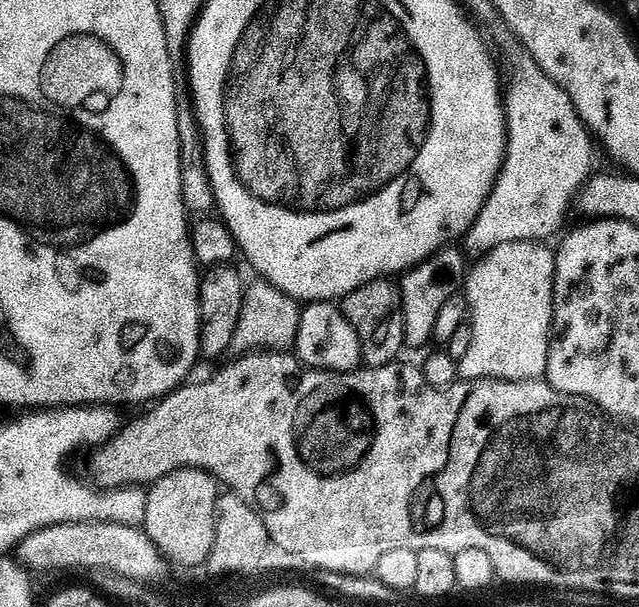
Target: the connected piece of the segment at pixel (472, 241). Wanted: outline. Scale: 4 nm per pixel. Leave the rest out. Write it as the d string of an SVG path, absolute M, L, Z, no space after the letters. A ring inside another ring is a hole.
M511 40L507 50L515 57L515 79L511 91L505 94L507 157L487 203L465 235L465 254L471 260L484 258L501 244L551 240L547 238L558 232L567 209L572 209L579 191L593 174L593 138L575 111L573 100L531 59L518 40Z

